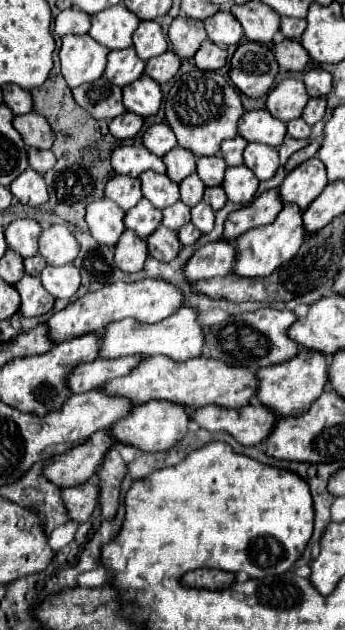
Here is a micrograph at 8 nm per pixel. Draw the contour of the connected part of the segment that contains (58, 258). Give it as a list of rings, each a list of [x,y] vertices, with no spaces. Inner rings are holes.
[[[55,224],[41,232],[39,254],[47,260],[47,264],[53,266],[69,264],[77,258],[77,252],[79,252],[77,240],[65,224]]]

